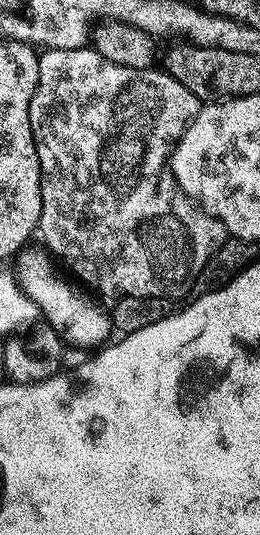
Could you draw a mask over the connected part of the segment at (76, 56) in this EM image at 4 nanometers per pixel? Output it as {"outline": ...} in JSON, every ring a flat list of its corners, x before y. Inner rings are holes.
{"outline":[[82,47,73,50,50,49,39,53,39,82,33,91,33,99,29,103,29,123,31,124,31,134,35,140,37,147,37,159,39,160,39,170,41,171,41,219,39,220,38,232,43,233,43,241,84,281,82,284,88,290,94,291,96,294,104,293,105,296,111,297,110,299,118,299,121,297,166,297,168,299,176,299,175,297,186,298,187,292,191,289,191,284,194,286,199,280,199,274,203,272,203,268,209,263,209,259,221,247,221,243,225,243,228,239,227,228,219,222,216,217,209,215,204,211,200,205,196,205,194,201,188,197,187,193,175,181,174,175,171,174,171,166,169,158,171,156,172,148,179,136,189,127,189,123,197,116,201,108,201,102,197,95,193,95,193,91,189,91,189,87,185,87,182,81,173,79,162,68,152,67,149,69,134,69,133,67,121,67,117,63,109,63,109,59,105,59,102,55,96,52,95,49,90,47]]}

